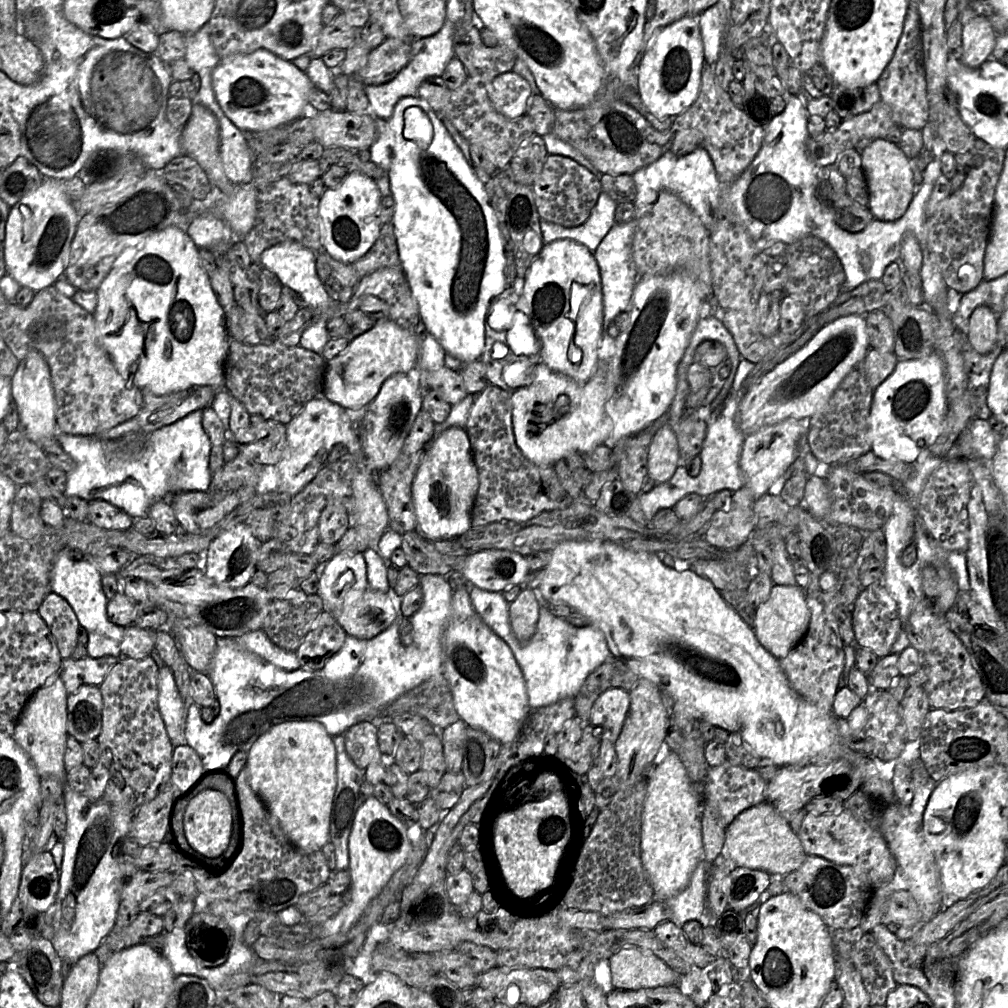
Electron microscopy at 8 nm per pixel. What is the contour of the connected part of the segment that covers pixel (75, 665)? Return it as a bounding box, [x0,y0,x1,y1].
[59,656,119,695]

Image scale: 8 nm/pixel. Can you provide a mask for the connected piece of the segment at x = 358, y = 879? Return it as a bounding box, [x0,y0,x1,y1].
[317,796,424,936]

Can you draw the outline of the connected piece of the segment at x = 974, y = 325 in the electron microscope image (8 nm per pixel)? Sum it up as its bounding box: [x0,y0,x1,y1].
[967,305,997,354]

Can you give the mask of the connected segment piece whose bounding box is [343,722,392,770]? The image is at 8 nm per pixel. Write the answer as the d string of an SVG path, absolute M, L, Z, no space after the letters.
M359 722L351 726L343 734L345 749L354 764L362 770L371 763L384 761L392 757L384 757L379 749L377 727L383 722Z

